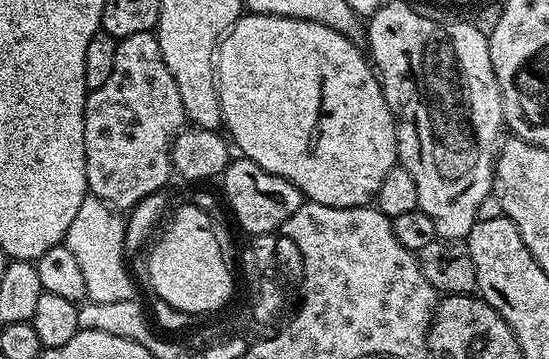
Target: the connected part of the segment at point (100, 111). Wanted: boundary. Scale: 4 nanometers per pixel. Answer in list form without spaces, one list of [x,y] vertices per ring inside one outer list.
[[[153,31],[131,33],[117,40],[115,66],[111,77],[99,89],[85,96],[83,113],[83,145],[85,146],[85,172],[88,194],[109,204],[118,212],[125,213],[136,206],[141,198],[166,190],[169,178],[174,178],[173,143],[180,131],[187,126],[183,97],[179,97],[179,85],[163,61],[159,41]]]

